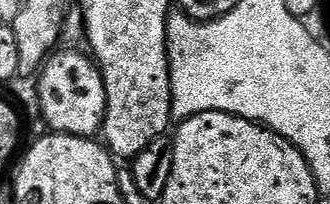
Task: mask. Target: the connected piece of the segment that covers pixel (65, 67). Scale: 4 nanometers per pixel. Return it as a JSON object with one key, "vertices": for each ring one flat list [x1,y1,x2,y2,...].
{"vertices":[[59,52,43,65,38,76,40,112,44,115,45,122,52,127,49,129,53,133,95,137,103,129,108,109,104,75,87,55,84,57,80,52]]}

